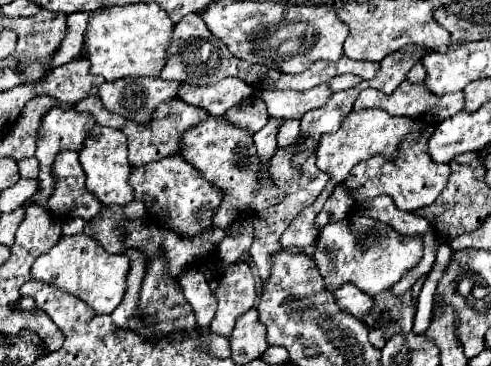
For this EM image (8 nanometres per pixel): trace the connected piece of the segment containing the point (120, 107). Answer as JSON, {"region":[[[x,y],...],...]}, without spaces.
{"region":[[[135,77],[135,81],[105,81],[99,87],[99,97],[103,101],[103,105],[111,111],[111,113],[119,113],[131,121],[147,121],[147,117],[151,117],[155,105],[159,105],[159,101],[163,99],[173,99],[175,91],[179,89],[179,81],[165,81],[165,79],[155,79],[151,81],[151,77]]]}

